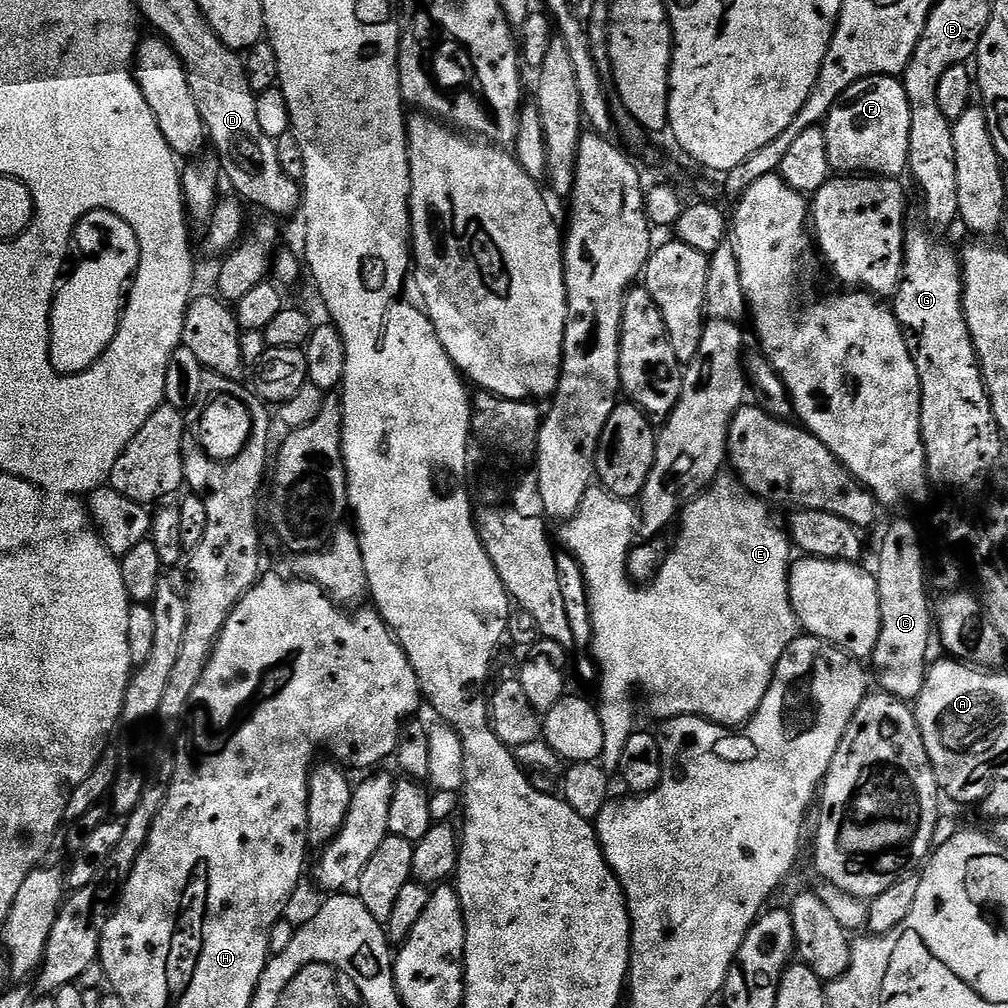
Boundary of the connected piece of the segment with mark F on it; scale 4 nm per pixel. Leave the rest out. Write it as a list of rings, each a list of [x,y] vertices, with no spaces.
[[[867,76],[850,86],[828,111],[828,119],[822,124],[826,134],[826,146],[833,173],[871,174],[900,178],[909,171],[910,154],[910,102],[906,98],[903,83],[895,76]]]

